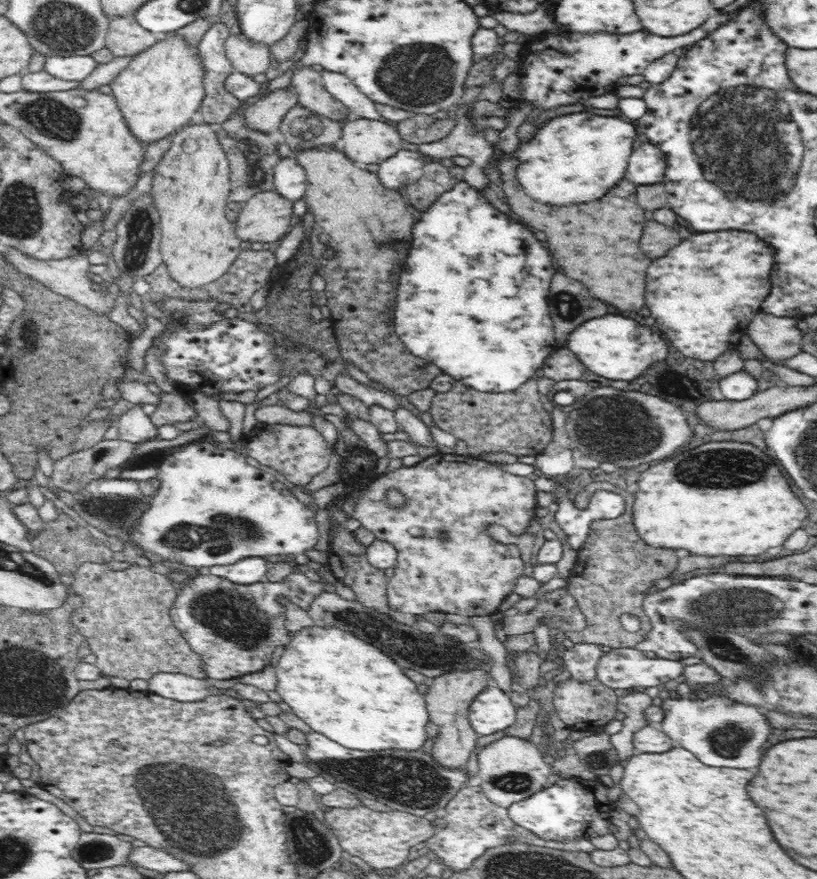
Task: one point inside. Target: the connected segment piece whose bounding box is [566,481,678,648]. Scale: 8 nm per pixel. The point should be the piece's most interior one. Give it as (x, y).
(614, 567)

